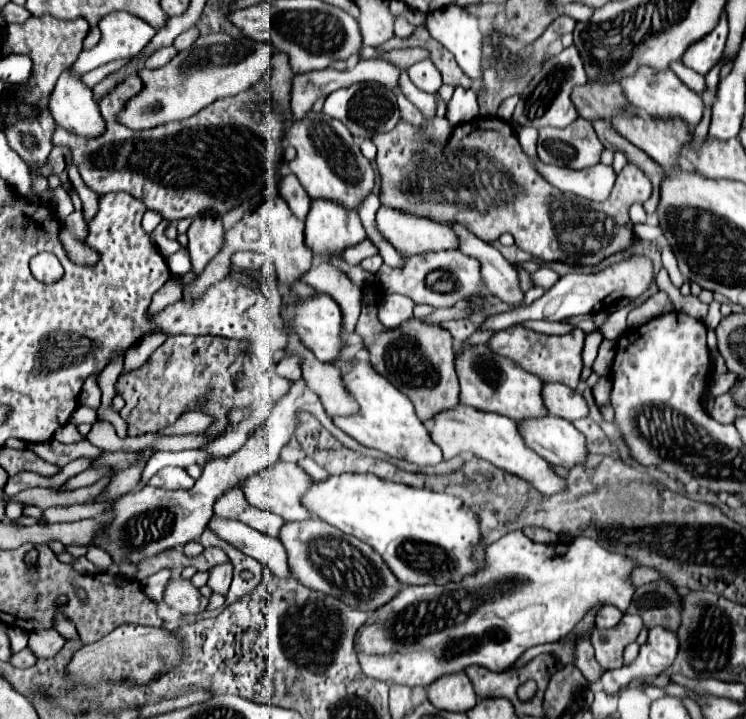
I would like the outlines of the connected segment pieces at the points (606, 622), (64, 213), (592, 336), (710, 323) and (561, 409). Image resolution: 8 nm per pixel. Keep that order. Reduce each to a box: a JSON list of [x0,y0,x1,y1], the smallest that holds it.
[[596,605,622,629],[54,185,74,220],[582,333,602,367],[704,301,722,329],[544,383,588,421]]

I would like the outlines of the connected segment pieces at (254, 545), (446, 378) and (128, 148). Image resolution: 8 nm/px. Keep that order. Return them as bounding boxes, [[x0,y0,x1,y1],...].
[[208,517,292,579],[356,285,460,423],[52,53,296,221]]

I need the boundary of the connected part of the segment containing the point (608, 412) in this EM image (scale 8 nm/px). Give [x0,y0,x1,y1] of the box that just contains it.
[592,377,614,421]

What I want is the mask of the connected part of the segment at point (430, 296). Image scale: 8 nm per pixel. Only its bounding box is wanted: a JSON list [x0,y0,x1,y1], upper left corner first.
[376,249,480,307]

